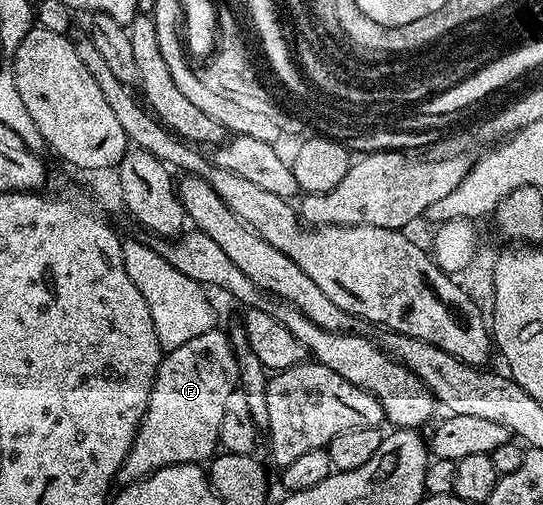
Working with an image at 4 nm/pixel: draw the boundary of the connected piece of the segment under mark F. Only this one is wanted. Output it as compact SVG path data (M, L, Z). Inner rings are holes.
M214 327L203 335L195 335L195 339L183 343L183 347L170 349L162 356L157 374L153 377L151 399L147 403L145 414L131 443L131 451L119 474L122 482L132 483L141 480L142 477L150 477L163 467L205 463L218 452L221 439L219 426L223 423L223 410L227 399L239 385L234 346L233 341L229 342L227 334L220 333L220 328Z

